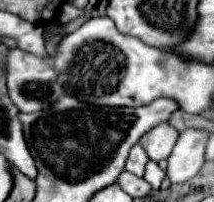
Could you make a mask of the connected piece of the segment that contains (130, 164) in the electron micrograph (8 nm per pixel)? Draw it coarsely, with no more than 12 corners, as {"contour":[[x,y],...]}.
{"contour":[[140,144],[130,150],[126,170],[144,176],[148,154]]}

